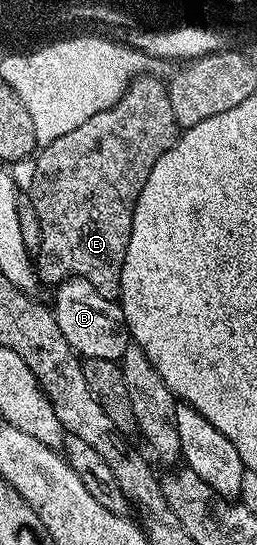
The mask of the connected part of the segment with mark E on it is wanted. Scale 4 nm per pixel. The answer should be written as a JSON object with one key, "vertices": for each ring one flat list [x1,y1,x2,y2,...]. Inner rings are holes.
{"vertices":[[145,75,140,79,129,82,129,88,125,94,114,103,107,111,99,111,99,115,91,115,87,123,75,127,75,131,67,131,67,135,59,135,50,145,40,146,39,152,35,157,35,175,33,176,33,188,31,196,35,203,35,215,39,215,39,227,43,231,43,243,41,250,35,254,35,268,38,278,45,281,50,287,56,287,69,277,82,277,91,283,107,299,117,301,121,296,121,272,123,271,123,259,127,255,127,243,131,235,131,223,133,222,133,212,135,203,143,191,143,183,147,183,147,175,151,175,151,167,159,163,159,155,163,155,169,150,178,139,179,126,175,119,175,111,171,111,171,99,166,82,157,75]]}

